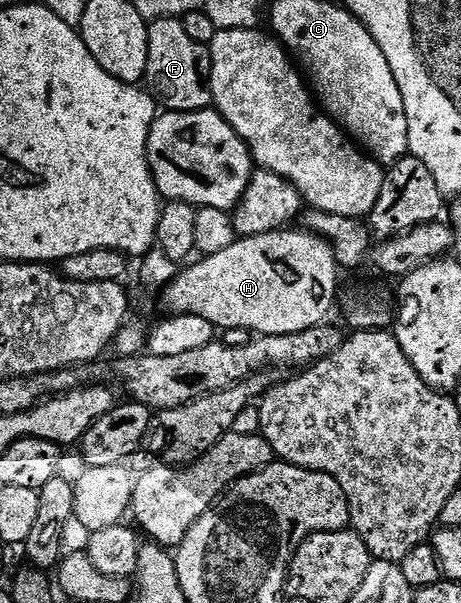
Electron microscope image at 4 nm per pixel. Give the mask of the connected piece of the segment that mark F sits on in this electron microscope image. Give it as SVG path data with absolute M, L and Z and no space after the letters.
M165 16L149 21L148 70L145 87L163 109L172 112L199 112L214 103L210 75L212 58L207 45L195 42L185 32L181 19Z

